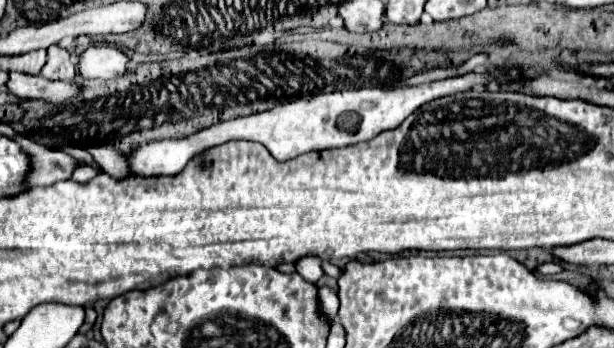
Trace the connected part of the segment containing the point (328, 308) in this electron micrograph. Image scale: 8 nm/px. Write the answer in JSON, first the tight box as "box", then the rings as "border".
{"box":[318,286,338,322],"border":[[[318,286],[318,304],[320,304],[320,312],[330,320],[334,322],[336,318],[336,310],[338,310],[338,296],[336,296],[336,290],[330,288],[330,286]]]}

